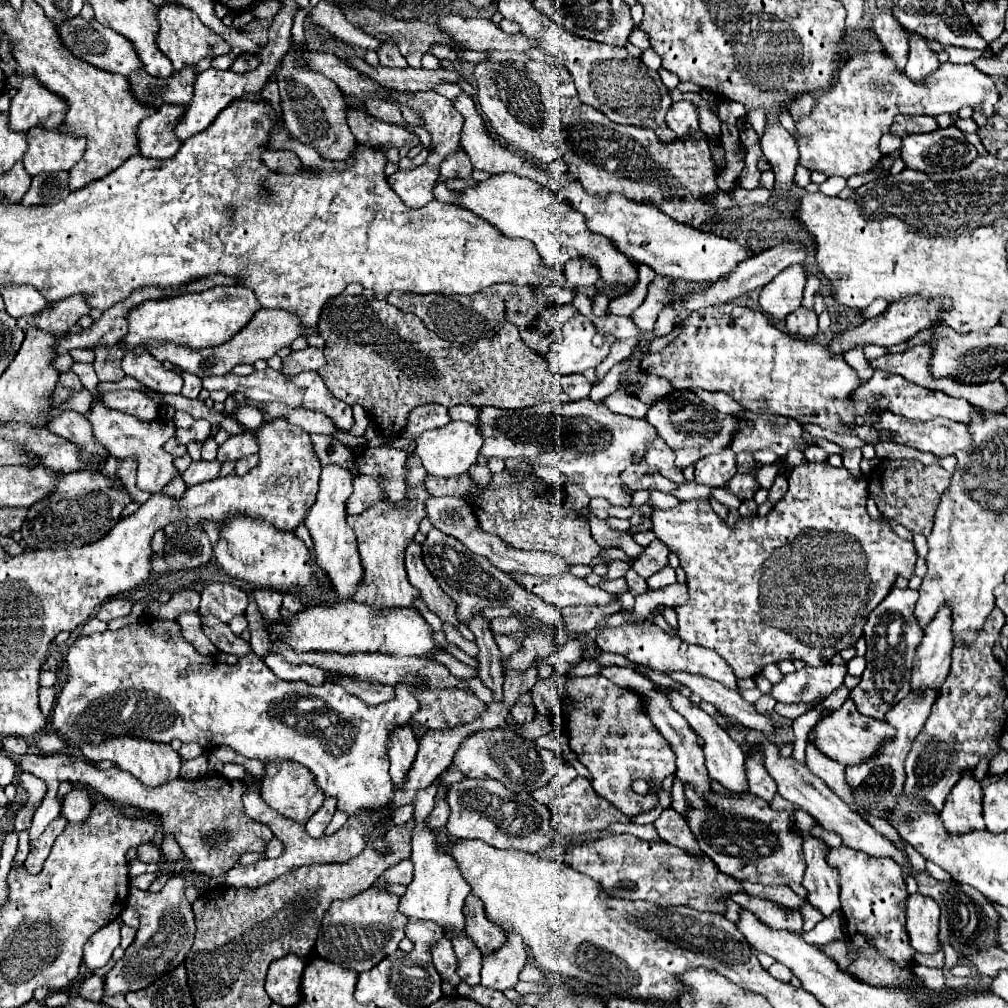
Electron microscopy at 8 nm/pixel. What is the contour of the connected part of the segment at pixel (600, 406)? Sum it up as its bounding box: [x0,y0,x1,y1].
[477,397,657,507]

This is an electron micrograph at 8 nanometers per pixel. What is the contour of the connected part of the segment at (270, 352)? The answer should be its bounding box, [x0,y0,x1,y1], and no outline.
[151,307,319,379]

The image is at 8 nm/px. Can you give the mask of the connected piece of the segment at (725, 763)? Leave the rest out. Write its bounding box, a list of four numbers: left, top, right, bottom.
[669,691,747,793]

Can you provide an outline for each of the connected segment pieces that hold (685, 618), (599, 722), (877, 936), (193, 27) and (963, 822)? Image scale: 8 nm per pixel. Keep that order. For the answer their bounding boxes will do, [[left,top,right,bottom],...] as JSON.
[[651,461,917,679],[565,675,675,817],[827,847,925,987],[157,5,231,71],[939,773,985,835]]

